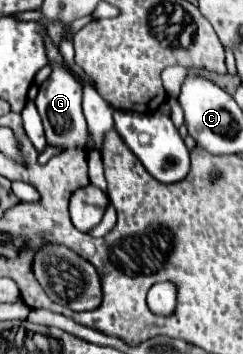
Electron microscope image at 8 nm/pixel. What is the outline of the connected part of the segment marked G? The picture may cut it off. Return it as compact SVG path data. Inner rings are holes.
M52 63L52 73L44 81L44 85L40 85L40 91L38 91L34 103L42 117L48 145L62 147L62 149L86 149L88 127L86 127L84 113L82 113L82 89L80 89L78 81L68 73L68 69Z

